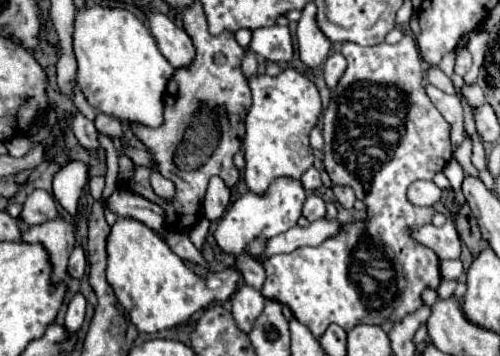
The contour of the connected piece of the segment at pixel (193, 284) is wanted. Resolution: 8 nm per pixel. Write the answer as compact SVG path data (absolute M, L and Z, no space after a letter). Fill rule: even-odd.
M119 218L111 226L107 254L107 282L113 286L119 304L129 312L129 318L137 330L147 334L187 324L189 318L201 308L225 302L235 292L239 280L239 274L229 268L213 274L219 284L211 288L211 276L203 278L195 274L175 252L171 252L161 236L131 218Z

